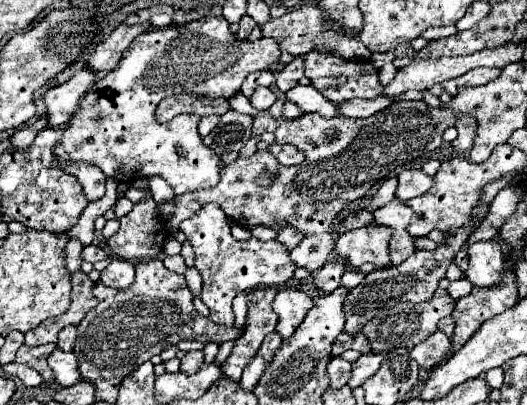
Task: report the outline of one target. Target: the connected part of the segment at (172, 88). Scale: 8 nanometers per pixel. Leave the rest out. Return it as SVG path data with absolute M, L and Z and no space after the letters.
M205 17L171 29L147 31L131 43L121 63L91 87L91 91L81 101L77 113L71 117L67 131L63 133L63 139L55 145L53 153L67 163L83 161L97 165L107 177L113 177L119 183L127 183L139 177L161 175L173 187L175 195L213 187L215 183L219 183L219 155L211 149L181 149L181 125L157 123L155 107L163 97L181 91L231 99L239 93L241 83L249 73L269 69L279 61L279 57L281 49L273 39L263 37L253 43L239 41L237 37L233 37L233 33L229 31L229 23L223 17Z

